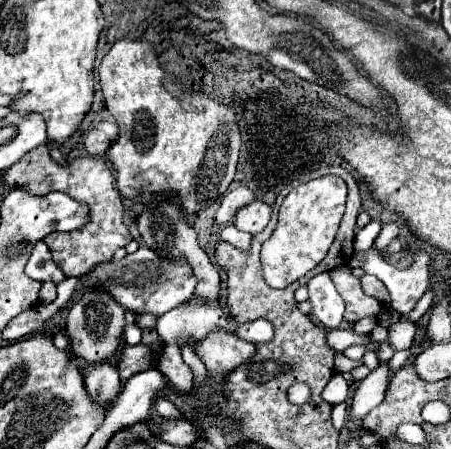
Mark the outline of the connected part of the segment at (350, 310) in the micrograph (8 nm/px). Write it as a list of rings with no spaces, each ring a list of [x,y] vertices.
[[[335,269],[331,271],[331,279],[345,301],[345,321],[357,323],[363,317],[379,317],[385,311],[385,303],[377,301],[363,293],[357,277],[351,275],[351,269]]]

